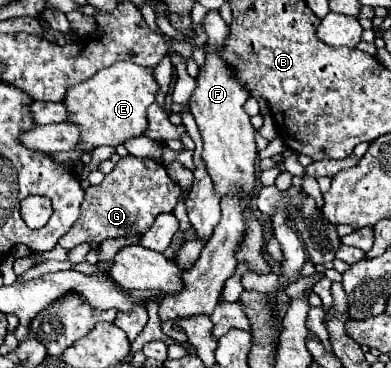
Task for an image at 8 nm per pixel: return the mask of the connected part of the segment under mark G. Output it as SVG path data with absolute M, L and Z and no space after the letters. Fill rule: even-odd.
M137 156L121 158L99 186L89 186L85 190L80 206L81 216L75 226L59 240L59 246L65 250L71 250L79 244L99 248L107 238L141 236L153 226L159 214L175 210L179 194L181 188L169 178L161 162Z

